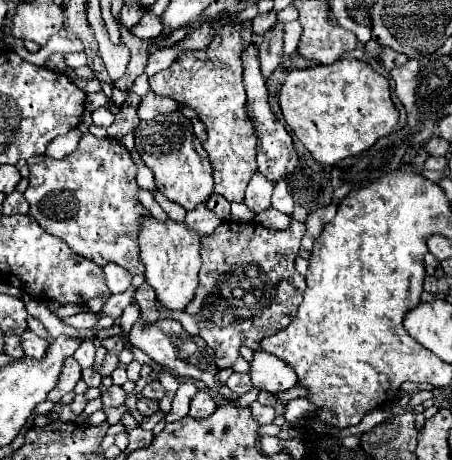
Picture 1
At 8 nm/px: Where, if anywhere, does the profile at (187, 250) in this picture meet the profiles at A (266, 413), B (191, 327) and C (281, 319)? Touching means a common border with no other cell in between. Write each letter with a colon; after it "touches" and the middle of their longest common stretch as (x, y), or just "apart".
A: apart
B: touches (168, 308)
C: touches (198, 274)

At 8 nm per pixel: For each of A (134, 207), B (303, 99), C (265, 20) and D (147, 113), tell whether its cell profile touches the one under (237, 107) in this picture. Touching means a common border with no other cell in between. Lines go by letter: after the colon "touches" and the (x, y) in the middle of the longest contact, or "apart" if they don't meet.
A: apart
B: apart
C: touches (251, 31)
D: touches (166, 95)

